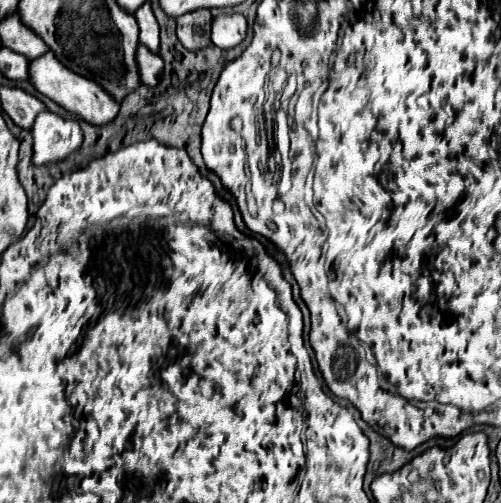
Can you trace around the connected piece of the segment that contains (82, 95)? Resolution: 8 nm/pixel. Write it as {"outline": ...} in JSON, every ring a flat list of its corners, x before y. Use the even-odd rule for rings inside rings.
{"outline":[[44,52,42,56,30,60,28,64,28,80,34,84,34,88,48,98,52,98,56,104,60,104,64,110,80,116,86,122,92,124,106,124,108,120,114,120,114,116,120,110,120,104,110,96,98,82,88,80,86,76,80,76,72,70,68,70,64,64,56,60,52,52]]}

